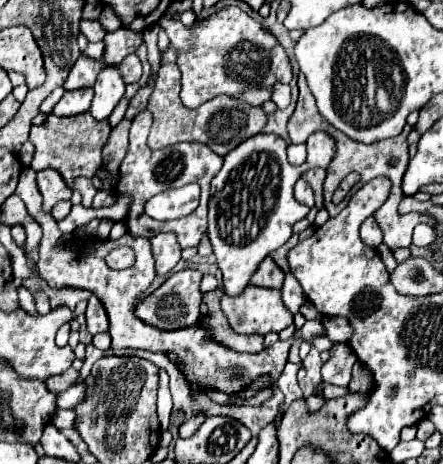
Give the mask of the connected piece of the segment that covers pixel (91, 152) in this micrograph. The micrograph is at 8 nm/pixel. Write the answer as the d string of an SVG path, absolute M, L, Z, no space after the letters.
M89 111L73 117L57 117L51 113L45 119L45 123L31 127L29 141L35 145L31 167L35 171L49 169L49 167L57 169L63 175L67 185L71 185L71 181L79 175L91 177L101 167L101 147L105 145L109 131L111 131L109 119L97 121L93 119L93 115L89 115Z

